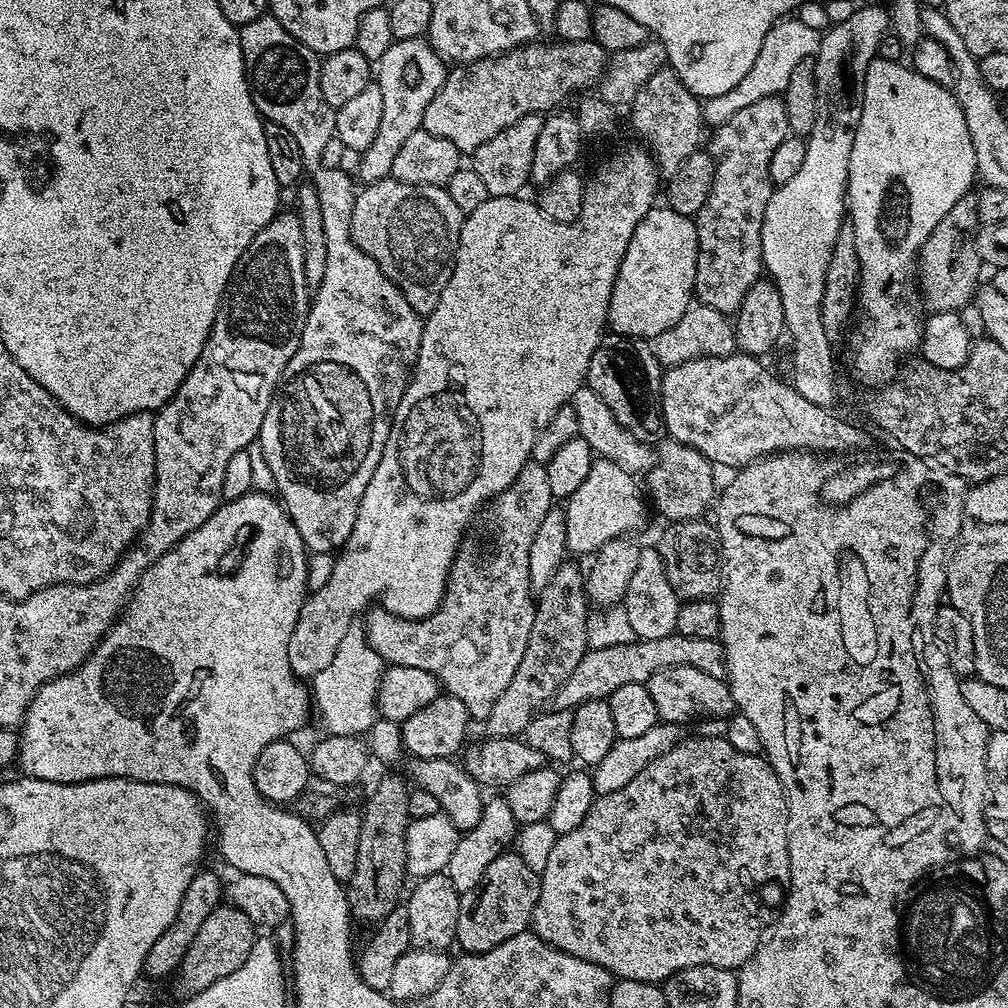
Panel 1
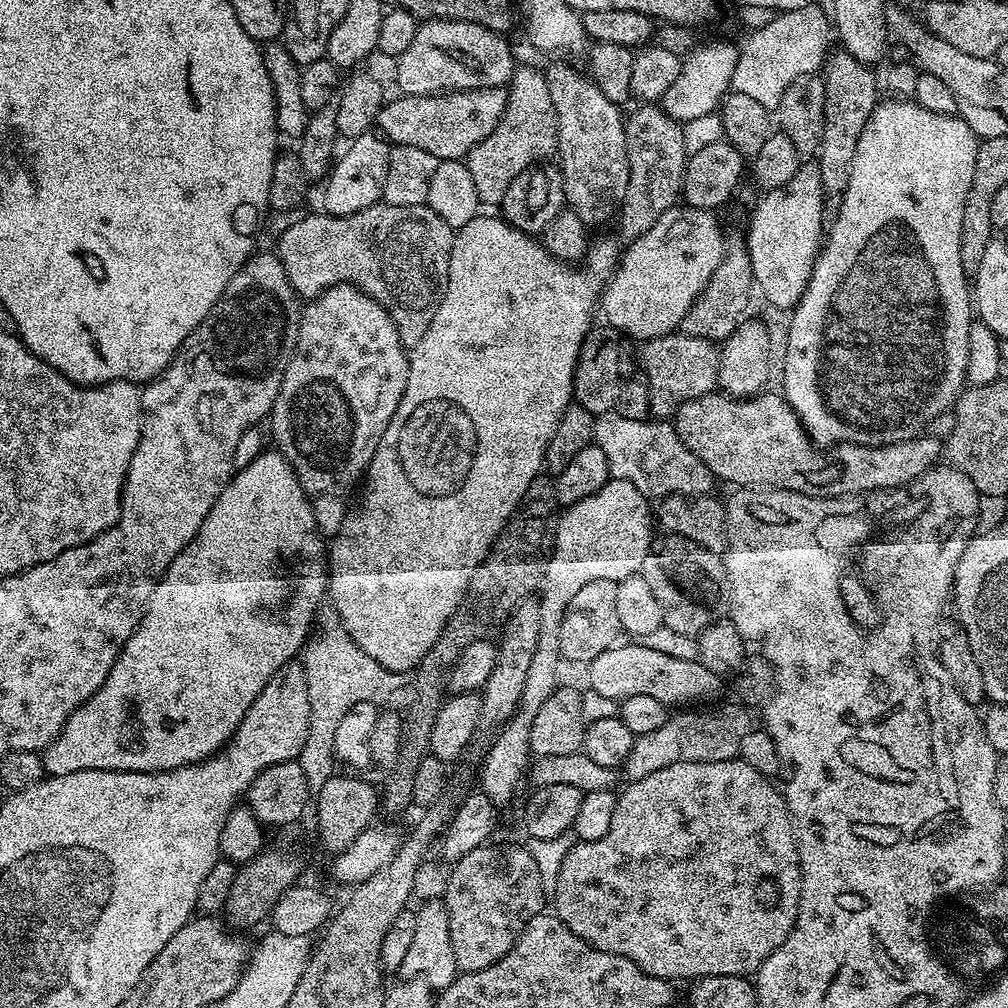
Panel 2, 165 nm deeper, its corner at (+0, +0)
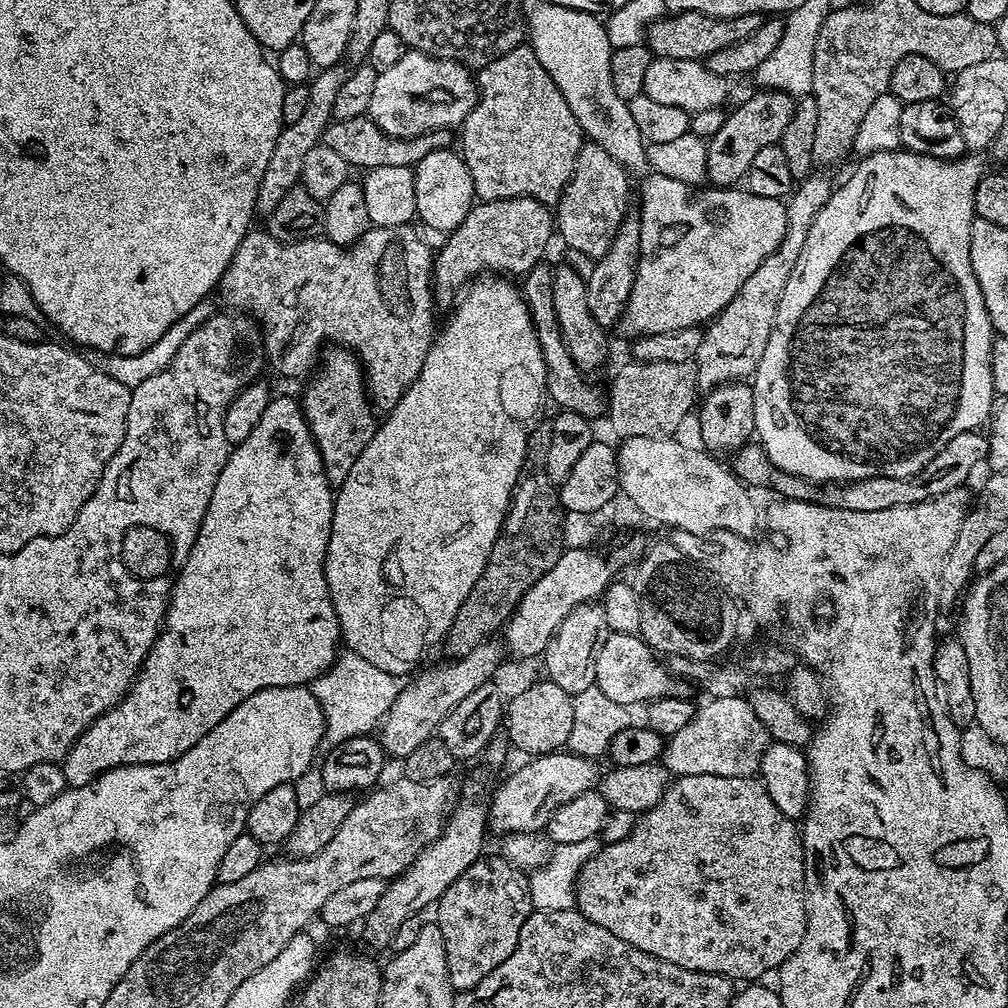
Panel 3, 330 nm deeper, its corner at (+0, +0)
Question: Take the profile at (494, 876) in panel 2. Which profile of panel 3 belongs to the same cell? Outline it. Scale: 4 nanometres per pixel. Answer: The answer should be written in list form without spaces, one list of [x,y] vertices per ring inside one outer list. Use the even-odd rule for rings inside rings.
[[[485,854],[475,860],[440,895],[440,899],[434,905],[434,923],[442,930],[442,939],[446,942],[446,970],[450,970],[450,982],[456,992],[465,992],[478,986],[478,982],[482,982],[482,978],[486,978],[486,974],[490,974],[494,966],[502,966],[502,962],[506,962],[506,958],[514,954],[514,946],[518,946],[522,926],[533,911],[528,876],[500,854]]]

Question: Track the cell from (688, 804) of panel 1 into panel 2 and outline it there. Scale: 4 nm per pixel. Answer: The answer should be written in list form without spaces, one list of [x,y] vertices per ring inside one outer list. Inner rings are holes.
[[[723,760],[722,762],[674,762],[674,766],[662,766],[641,780],[633,780],[628,789],[617,795],[614,819],[610,830],[602,838],[581,840],[573,843],[572,849],[562,858],[562,870],[558,870],[554,915],[578,938],[592,944],[598,950],[630,958],[646,974],[669,982],[688,980],[695,982],[701,976],[751,977],[786,942],[790,930],[796,925],[800,909],[800,851],[796,848],[796,834],[792,827],[792,815],[784,801],[781,789],[772,785],[767,776],[758,774],[754,766],[745,760]]]

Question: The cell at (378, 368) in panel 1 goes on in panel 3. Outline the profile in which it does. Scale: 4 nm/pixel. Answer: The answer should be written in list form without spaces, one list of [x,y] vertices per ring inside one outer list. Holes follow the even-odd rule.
[[[343,346],[329,347],[323,353],[322,366],[315,369],[308,382],[308,389],[302,395],[304,420],[320,451],[329,484],[338,486],[346,474],[350,474],[354,462],[358,462],[358,454],[366,450],[366,442],[374,438],[378,416],[368,394],[361,363],[355,352]]]

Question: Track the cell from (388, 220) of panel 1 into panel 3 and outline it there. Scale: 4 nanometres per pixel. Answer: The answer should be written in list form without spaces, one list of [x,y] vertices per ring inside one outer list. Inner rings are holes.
[[[403,224],[397,228],[373,228],[369,226],[358,240],[351,241],[347,246],[327,238],[319,238],[320,240],[305,238],[285,242],[275,240],[266,230],[256,231],[250,230],[244,235],[242,242],[238,246],[238,250],[234,254],[234,258],[227,261],[226,267],[228,269],[223,269],[220,272],[218,297],[220,296],[221,302],[224,303],[221,305],[225,309],[247,310],[258,321],[259,327],[262,329],[262,343],[267,367],[269,369],[272,367],[274,371],[281,372],[284,376],[305,375],[304,377],[307,377],[317,367],[318,357],[321,355],[325,345],[331,342],[333,345],[343,346],[356,353],[364,370],[366,387],[373,405],[381,413],[387,414],[391,412],[392,408],[402,398],[402,394],[406,394],[406,390],[412,385],[414,378],[418,378],[418,374],[422,370],[422,362],[426,362],[428,347],[434,339],[434,327],[432,328],[432,308],[434,309],[434,289],[432,287],[433,249],[428,248],[415,227],[407,224]]]

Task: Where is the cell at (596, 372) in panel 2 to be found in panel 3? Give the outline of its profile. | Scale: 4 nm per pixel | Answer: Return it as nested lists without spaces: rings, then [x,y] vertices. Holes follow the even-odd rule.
[[[541,262],[532,267],[523,277],[522,291],[528,301],[532,314],[532,323],[536,326],[536,337],[542,350],[542,358],[546,362],[546,396],[557,405],[557,409],[566,412],[577,412],[589,418],[603,417],[606,412],[606,392],[602,387],[595,388],[587,384],[585,373],[570,358],[570,350],[566,350],[566,342],[562,342],[560,331],[556,325],[556,315],[552,309],[552,297],[550,295],[550,268],[547,263]]]

